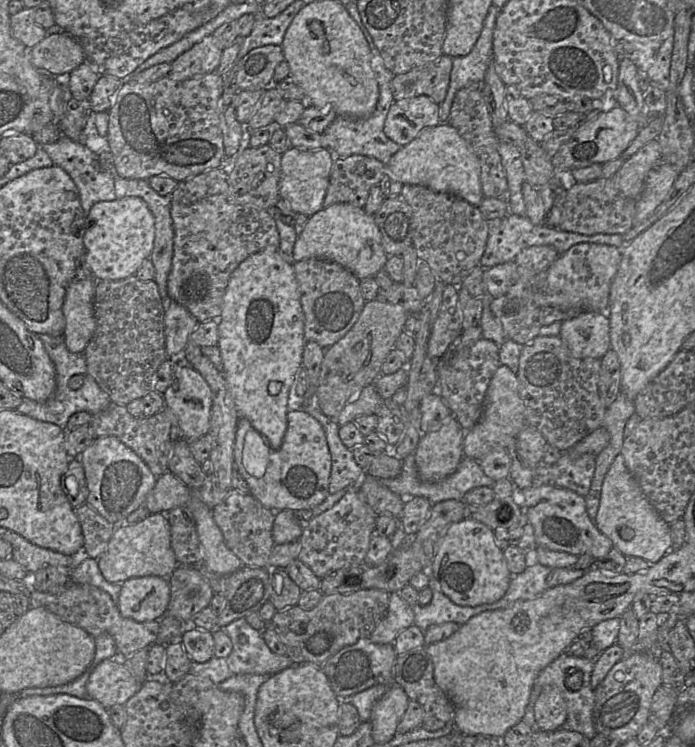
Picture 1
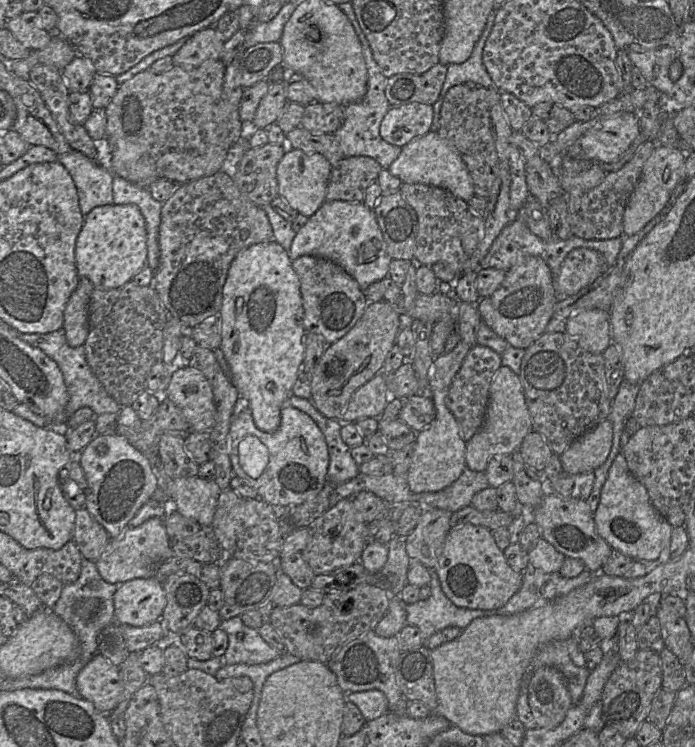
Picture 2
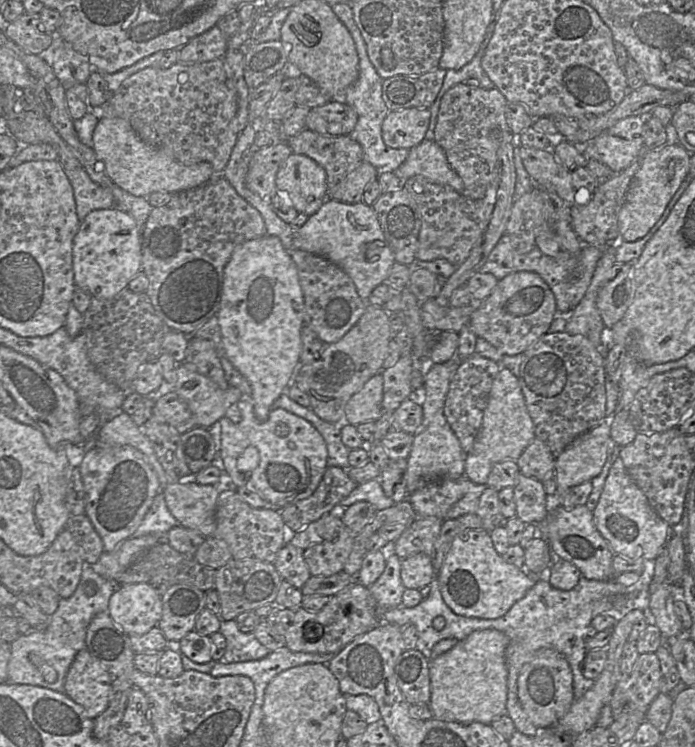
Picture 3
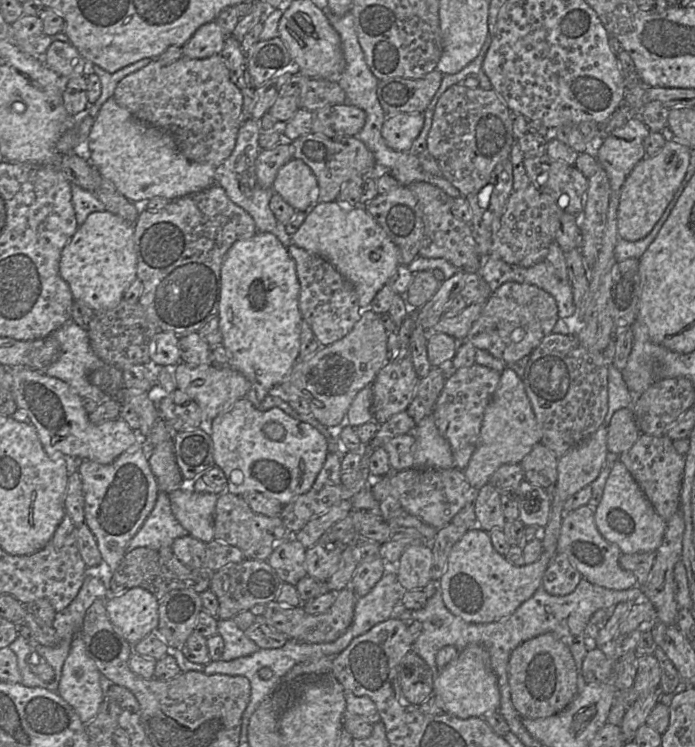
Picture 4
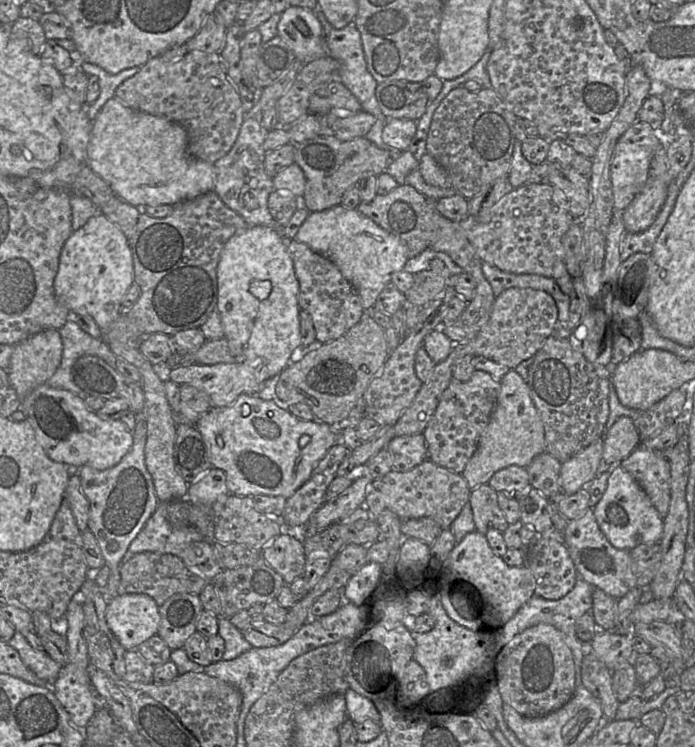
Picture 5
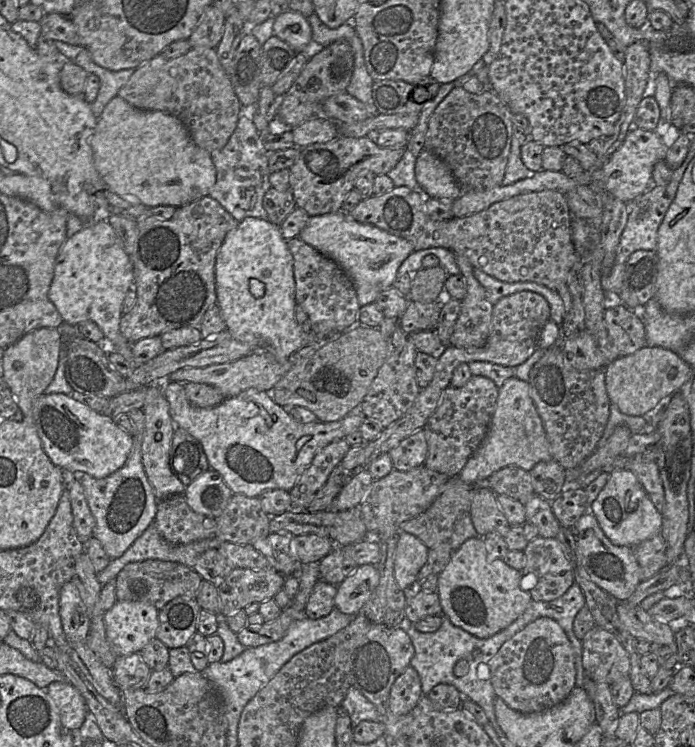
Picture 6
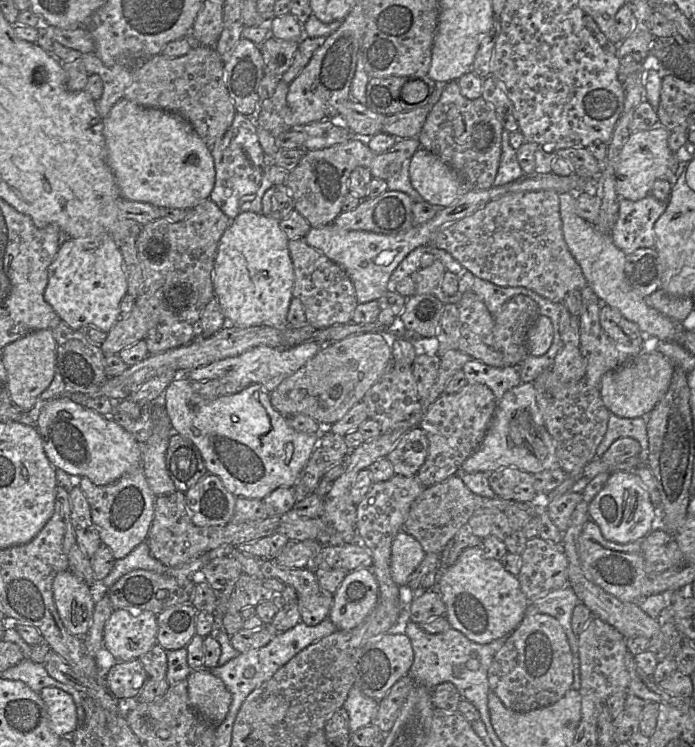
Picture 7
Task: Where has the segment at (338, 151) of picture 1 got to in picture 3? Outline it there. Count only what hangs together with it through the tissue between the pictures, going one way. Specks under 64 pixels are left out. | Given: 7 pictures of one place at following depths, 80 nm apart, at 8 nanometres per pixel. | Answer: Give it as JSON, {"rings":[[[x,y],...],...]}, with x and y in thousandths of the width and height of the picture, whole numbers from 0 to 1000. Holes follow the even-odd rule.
{"rings":[[[486,4],[476,9],[479,16],[502,40],[517,76],[517,102],[508,112],[498,118],[494,127],[494,135],[509,146],[515,154],[514,165],[501,182],[519,194],[524,216],[531,217],[545,229],[567,230],[587,210],[588,199],[561,198],[550,186],[550,165],[560,150],[550,131],[551,106],[545,102],[529,76],[528,62],[511,31],[505,4]]]}

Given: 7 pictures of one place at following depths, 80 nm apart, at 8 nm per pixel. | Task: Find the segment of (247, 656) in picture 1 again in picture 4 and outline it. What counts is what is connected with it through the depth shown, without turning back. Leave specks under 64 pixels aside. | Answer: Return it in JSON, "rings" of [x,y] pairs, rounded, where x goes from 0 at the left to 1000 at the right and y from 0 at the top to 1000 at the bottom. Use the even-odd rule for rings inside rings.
{"rings":[[[314,829],[312,841],[322,857],[321,885],[358,878],[376,869],[342,841],[335,829]]]}

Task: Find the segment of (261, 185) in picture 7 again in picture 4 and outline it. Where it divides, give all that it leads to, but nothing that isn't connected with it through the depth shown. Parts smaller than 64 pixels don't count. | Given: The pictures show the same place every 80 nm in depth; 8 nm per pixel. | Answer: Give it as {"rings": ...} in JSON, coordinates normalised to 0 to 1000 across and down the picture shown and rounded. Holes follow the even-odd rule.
{"rings":[[[360,158],[347,167],[332,207],[311,225],[311,245],[324,254],[334,270],[360,286],[367,297],[370,311],[391,312],[414,332],[420,327],[419,316],[412,311],[410,303],[397,293],[387,277],[394,256],[391,252],[377,252],[368,238],[368,213],[376,202],[373,195],[374,179],[373,161]]]}

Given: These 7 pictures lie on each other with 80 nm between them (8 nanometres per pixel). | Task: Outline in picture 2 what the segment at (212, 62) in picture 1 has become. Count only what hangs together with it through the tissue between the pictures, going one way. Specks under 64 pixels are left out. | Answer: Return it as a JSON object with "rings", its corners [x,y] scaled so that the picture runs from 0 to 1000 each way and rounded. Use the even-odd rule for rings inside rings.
{"rings":[[[299,36],[269,51],[247,75],[249,86],[263,91],[281,91],[299,80],[318,76],[322,58],[308,36]]]}

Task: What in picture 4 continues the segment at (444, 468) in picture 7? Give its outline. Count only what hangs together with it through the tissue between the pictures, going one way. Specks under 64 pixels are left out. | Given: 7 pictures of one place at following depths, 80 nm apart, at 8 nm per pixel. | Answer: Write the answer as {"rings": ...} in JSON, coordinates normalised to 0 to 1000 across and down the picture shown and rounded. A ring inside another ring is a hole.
{"rings":[[[686,486],[645,499],[624,548],[624,560],[632,580],[647,594],[653,627],[668,631],[672,625],[685,601],[696,554],[714,523],[719,503],[717,497]]]}

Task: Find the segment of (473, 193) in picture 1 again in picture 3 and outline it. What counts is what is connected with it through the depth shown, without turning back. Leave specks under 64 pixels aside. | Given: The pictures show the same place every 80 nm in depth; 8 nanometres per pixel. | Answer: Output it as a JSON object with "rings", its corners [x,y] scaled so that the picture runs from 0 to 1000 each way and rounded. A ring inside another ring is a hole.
{"rings":[[[607,187],[588,199],[584,214],[567,229],[577,241],[607,236],[619,242],[645,248],[663,261],[668,246],[662,236],[649,225],[639,201],[624,187]]]}

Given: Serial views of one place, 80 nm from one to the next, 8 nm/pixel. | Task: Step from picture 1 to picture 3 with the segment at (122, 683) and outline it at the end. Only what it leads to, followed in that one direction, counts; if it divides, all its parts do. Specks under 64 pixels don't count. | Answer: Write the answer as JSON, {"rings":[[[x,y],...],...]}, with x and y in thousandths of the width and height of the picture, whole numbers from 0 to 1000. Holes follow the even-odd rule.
{"rings":[[[122,867],[109,876],[96,900],[92,928],[135,963],[154,948],[164,910],[144,884]]]}

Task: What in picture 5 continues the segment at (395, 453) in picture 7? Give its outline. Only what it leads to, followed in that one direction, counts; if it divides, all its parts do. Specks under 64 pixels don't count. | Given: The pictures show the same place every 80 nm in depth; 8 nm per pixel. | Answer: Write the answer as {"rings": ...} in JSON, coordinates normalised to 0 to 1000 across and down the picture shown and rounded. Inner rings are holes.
{"rings":[[[609,578],[596,582],[567,585],[554,601],[563,613],[564,629],[573,632],[586,632],[616,614],[614,594]]]}

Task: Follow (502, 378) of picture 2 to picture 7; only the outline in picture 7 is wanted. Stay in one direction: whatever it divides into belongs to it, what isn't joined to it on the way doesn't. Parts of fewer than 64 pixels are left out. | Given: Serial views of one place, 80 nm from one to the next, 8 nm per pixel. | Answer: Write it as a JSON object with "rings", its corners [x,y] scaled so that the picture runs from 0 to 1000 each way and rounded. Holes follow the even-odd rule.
{"rings":[[[750,513],[725,527],[715,539],[696,588],[665,622],[672,633],[711,632],[725,625],[745,627],[764,635],[807,627],[796,588],[773,542],[767,513]]]}

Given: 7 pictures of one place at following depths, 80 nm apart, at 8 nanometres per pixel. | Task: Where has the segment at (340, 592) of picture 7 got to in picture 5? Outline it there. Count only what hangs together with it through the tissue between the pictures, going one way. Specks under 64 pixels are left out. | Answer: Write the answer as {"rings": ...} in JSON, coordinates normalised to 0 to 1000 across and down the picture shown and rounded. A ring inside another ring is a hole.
{"rings":[[[529,752],[505,770],[492,788],[495,806],[518,811],[528,809],[550,772],[550,756]]]}

